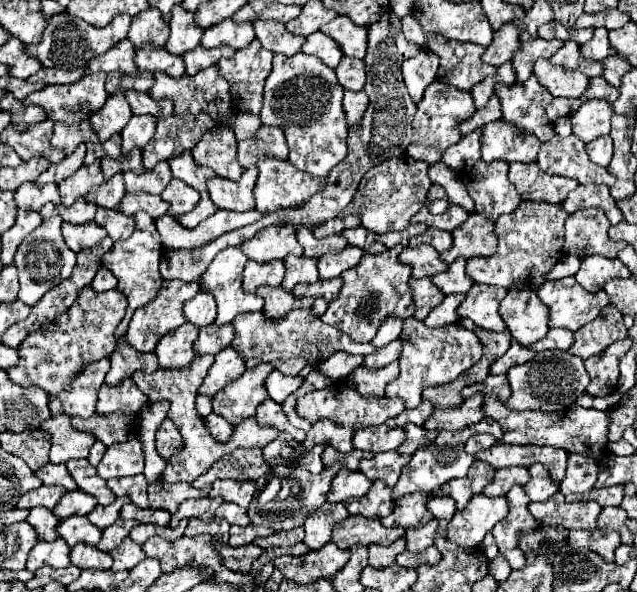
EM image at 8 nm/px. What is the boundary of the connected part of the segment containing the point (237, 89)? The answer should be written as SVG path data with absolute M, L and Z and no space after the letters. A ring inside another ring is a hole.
M257 40L247 48L237 50L231 60L219 60L219 72L229 82L229 94L233 106L239 112L255 114L261 112L263 102L263 82L271 72L273 54L265 50Z

